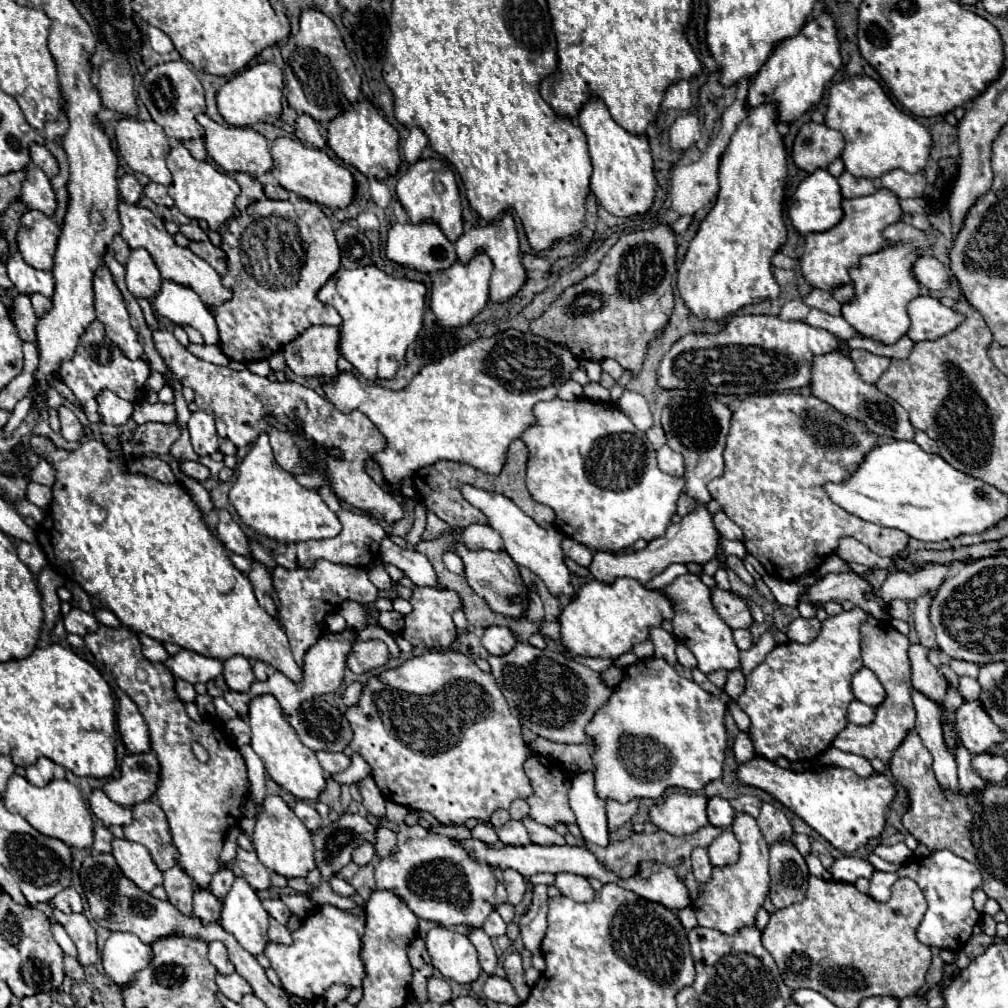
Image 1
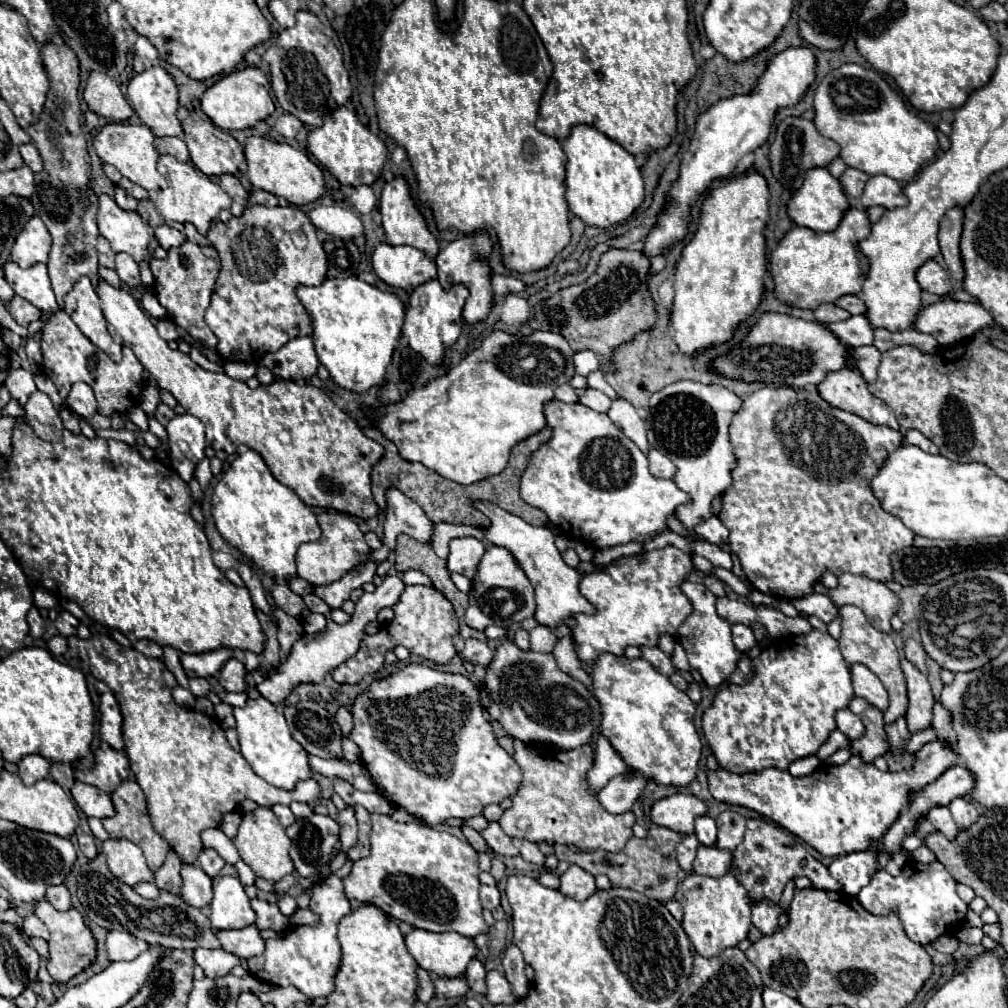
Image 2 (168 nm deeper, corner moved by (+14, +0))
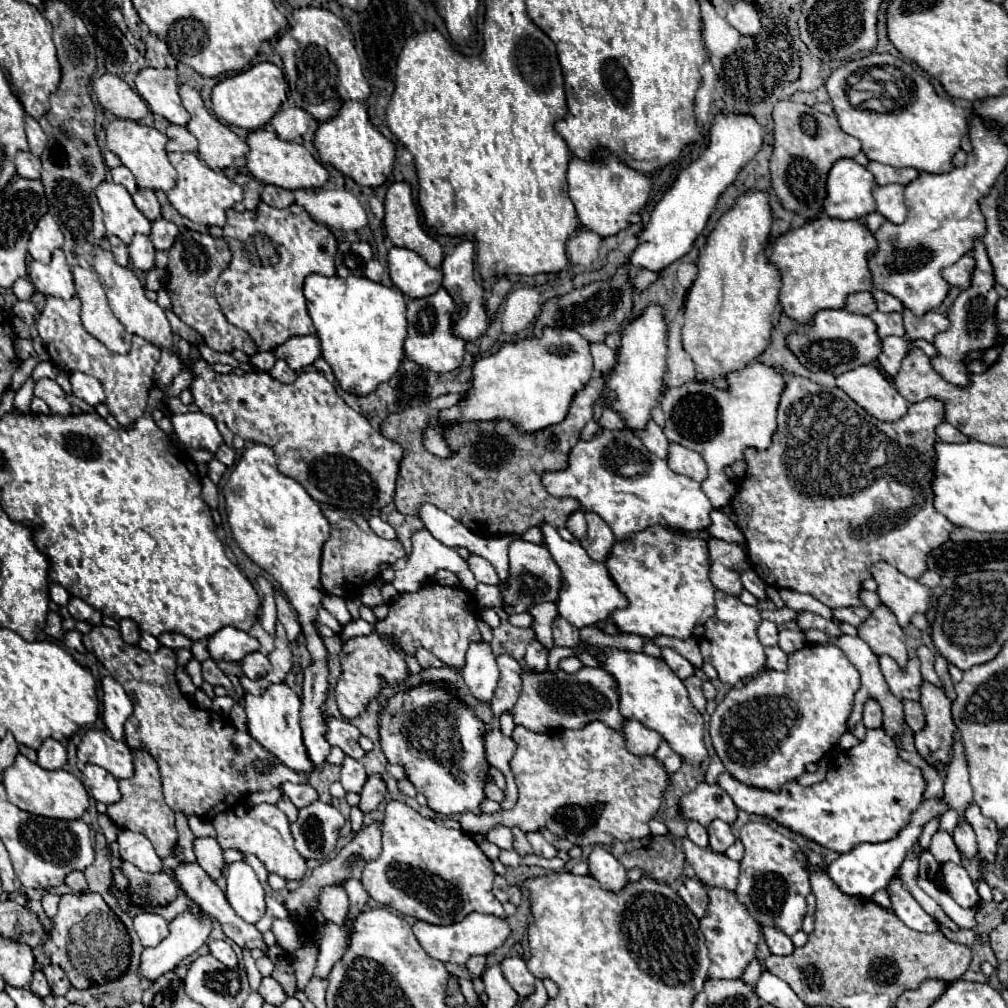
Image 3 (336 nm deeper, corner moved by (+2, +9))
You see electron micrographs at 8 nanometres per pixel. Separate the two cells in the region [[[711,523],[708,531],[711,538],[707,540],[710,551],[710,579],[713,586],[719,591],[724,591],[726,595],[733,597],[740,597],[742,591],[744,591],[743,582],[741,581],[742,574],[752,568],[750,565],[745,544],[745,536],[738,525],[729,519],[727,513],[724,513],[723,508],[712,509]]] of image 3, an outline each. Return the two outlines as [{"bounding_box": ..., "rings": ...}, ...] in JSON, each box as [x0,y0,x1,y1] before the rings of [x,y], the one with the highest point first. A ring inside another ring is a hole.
[{"bounding_box":[708,508,745,546],"rings":[[[723,508],[712,509],[710,518],[712,522],[710,523],[708,531],[711,537],[715,537],[715,539],[720,539],[726,543],[744,546],[745,536],[737,528],[738,525],[729,519],[730,517],[727,513],[724,513]]]},{"bounding_box":[707,537,752,597],"rings":[[[715,537],[709,538],[707,544],[711,559],[711,583],[726,595],[740,597],[744,591],[742,574],[752,568],[745,546],[726,543]]]}]

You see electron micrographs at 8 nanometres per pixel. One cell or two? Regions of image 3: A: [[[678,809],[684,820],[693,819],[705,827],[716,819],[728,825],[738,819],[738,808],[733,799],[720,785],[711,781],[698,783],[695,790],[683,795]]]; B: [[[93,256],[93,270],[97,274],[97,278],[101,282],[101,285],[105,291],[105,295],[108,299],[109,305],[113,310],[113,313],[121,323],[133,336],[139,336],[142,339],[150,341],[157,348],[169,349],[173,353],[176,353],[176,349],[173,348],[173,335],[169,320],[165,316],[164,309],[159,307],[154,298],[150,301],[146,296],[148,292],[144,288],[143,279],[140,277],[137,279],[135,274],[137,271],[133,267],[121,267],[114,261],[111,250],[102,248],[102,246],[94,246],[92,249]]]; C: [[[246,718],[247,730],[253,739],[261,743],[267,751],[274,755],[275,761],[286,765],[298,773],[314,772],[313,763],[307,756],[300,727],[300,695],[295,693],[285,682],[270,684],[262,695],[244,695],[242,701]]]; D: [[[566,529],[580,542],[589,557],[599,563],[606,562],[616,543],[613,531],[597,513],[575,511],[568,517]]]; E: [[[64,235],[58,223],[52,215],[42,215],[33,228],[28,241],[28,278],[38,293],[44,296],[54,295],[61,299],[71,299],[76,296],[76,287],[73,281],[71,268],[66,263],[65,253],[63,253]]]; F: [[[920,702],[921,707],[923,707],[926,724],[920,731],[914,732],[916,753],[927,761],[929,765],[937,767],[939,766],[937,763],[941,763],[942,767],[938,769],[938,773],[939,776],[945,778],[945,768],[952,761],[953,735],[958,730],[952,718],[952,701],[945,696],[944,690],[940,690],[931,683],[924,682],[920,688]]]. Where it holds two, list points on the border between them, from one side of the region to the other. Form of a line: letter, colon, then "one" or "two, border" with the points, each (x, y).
A: one
B: one
C: one
D: two, border (585, 512), (584, 517), (587, 530), (579, 541)
E: two, border (61, 248), (58, 248), (46, 263), (29, 259)
F: one

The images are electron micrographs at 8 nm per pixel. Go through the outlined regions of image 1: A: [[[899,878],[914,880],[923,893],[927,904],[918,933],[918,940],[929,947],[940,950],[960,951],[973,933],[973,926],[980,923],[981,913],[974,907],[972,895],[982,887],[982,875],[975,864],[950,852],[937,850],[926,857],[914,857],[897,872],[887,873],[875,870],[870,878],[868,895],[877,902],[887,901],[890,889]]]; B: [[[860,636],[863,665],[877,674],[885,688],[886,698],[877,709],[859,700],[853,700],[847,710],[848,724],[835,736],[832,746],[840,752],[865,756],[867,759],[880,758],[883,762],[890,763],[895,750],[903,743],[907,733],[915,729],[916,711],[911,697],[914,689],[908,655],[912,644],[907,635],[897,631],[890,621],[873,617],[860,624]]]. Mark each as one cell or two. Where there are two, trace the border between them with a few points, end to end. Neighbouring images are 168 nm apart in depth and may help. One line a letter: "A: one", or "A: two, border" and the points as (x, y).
A: one
B: two, border (875, 708), (874, 717), (867, 725), (848, 723)

